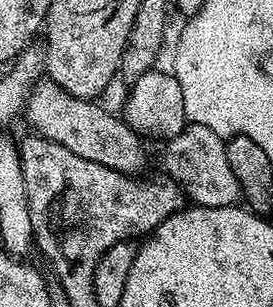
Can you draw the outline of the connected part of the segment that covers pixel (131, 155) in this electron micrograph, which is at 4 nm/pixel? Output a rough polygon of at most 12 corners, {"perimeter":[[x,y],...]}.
{"perimeter":[[41,79],[26,118],[39,136],[119,173],[143,174],[123,116]]}

